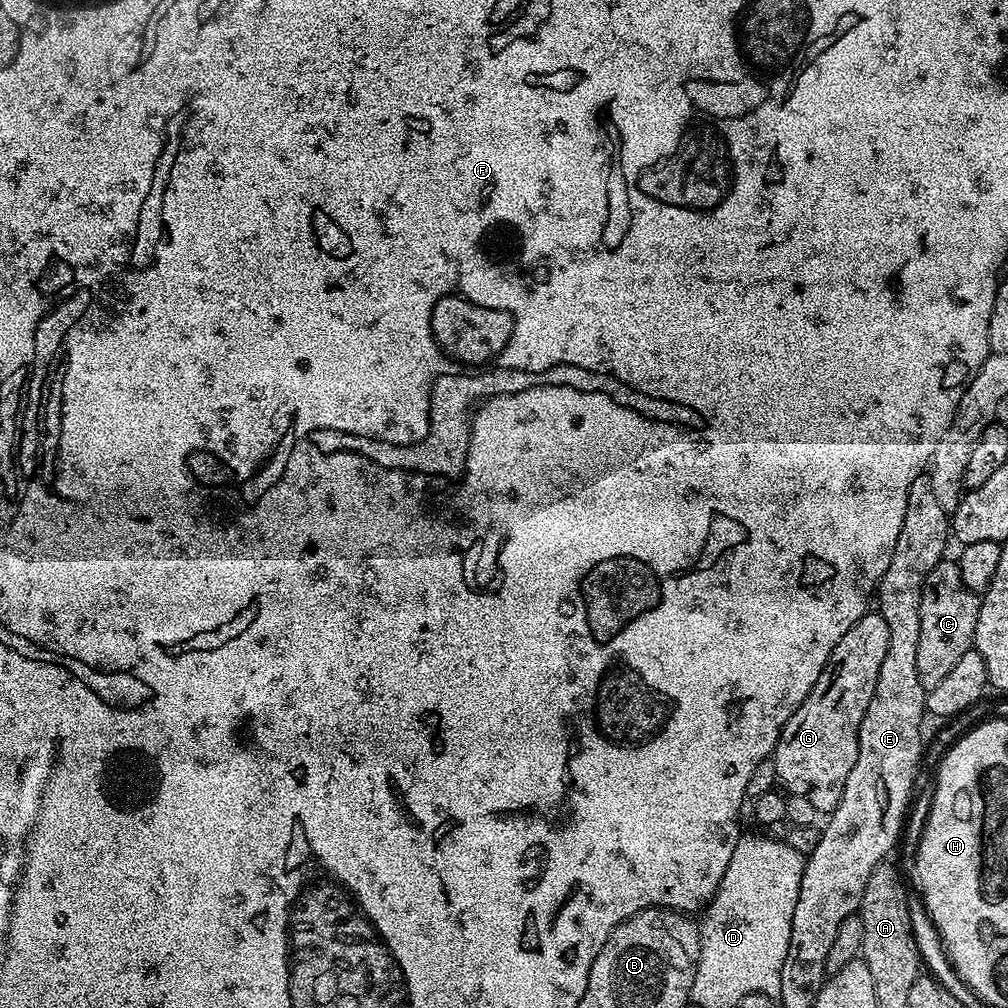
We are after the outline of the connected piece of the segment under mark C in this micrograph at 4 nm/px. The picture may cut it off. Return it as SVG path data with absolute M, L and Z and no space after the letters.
M945 558L930 570L920 588L920 629L918 630L918 682L927 690L938 686L962 654L973 651L980 596L962 582L959 563Z

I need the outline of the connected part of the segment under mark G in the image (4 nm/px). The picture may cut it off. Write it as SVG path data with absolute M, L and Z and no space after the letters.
M876 610L865 612L862 618L858 618L858 622L854 622L854 626L850 626L850 630L846 630L846 634L842 634L842 642L838 642L838 646L834 646L822 674L818 674L818 682L814 682L814 686L802 702L802 706L798 706L796 713L788 719L780 735L780 740L776 743L774 759L777 781L782 785L782 788L784 784L785 789L783 788L783 791L785 793L798 798L807 798L814 805L817 814L831 814L838 806L838 802L842 802L842 790L846 790L846 778L850 778L850 770L854 770L854 762L858 762L858 730L860 729L860 723L866 714L866 706L870 706L870 698L874 698L874 686L878 686L878 670L882 670L882 658L886 658L886 650L889 646L890 626L886 626L886 618L882 618L879 611Z

